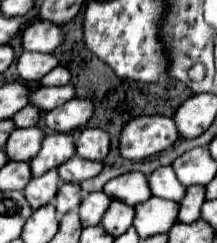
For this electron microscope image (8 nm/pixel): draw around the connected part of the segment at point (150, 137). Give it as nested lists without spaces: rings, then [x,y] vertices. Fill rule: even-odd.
[[[137,117],[123,127],[119,137],[119,153],[125,159],[143,161],[173,145],[177,137],[179,133],[171,117]]]

